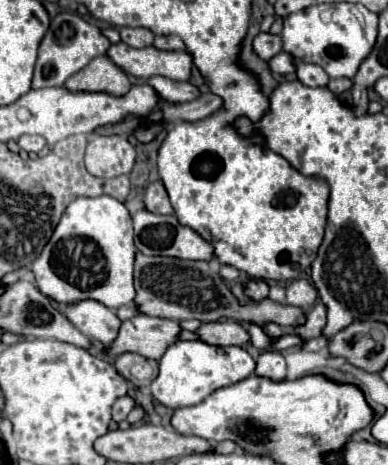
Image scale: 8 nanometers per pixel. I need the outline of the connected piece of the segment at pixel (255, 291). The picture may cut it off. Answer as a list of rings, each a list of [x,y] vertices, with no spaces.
[[[249,280],[245,284],[245,294],[247,294],[247,298],[261,300],[261,298],[265,298],[269,294],[269,286],[263,280]]]

